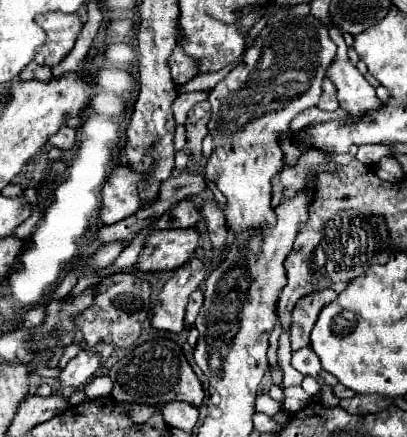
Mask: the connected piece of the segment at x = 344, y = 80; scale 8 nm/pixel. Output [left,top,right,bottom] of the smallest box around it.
[328,26,382,116]

